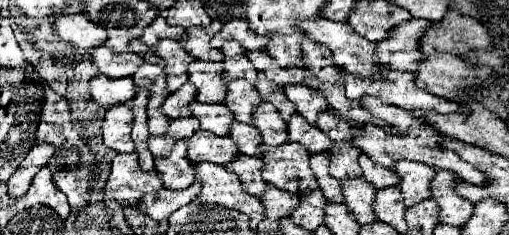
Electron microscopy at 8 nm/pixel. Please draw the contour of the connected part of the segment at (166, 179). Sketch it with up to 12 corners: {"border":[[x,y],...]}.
{"border":[[179,140],[169,158],[155,158],[169,190],[195,182],[187,142]]}

